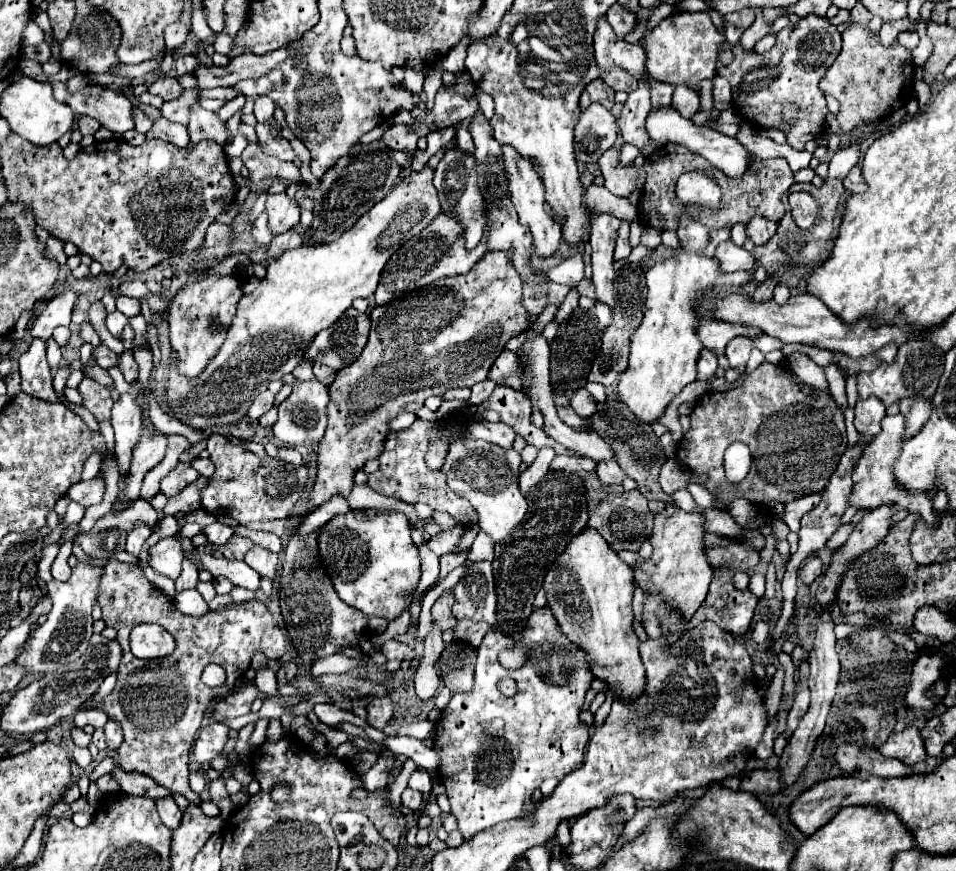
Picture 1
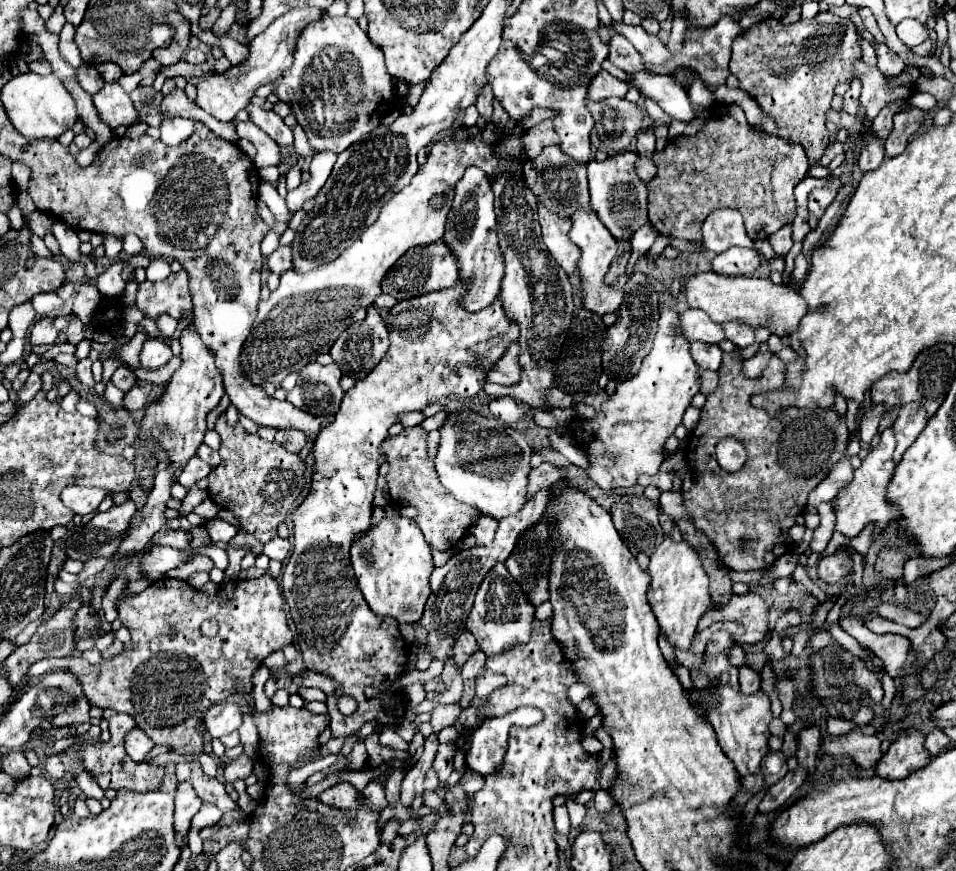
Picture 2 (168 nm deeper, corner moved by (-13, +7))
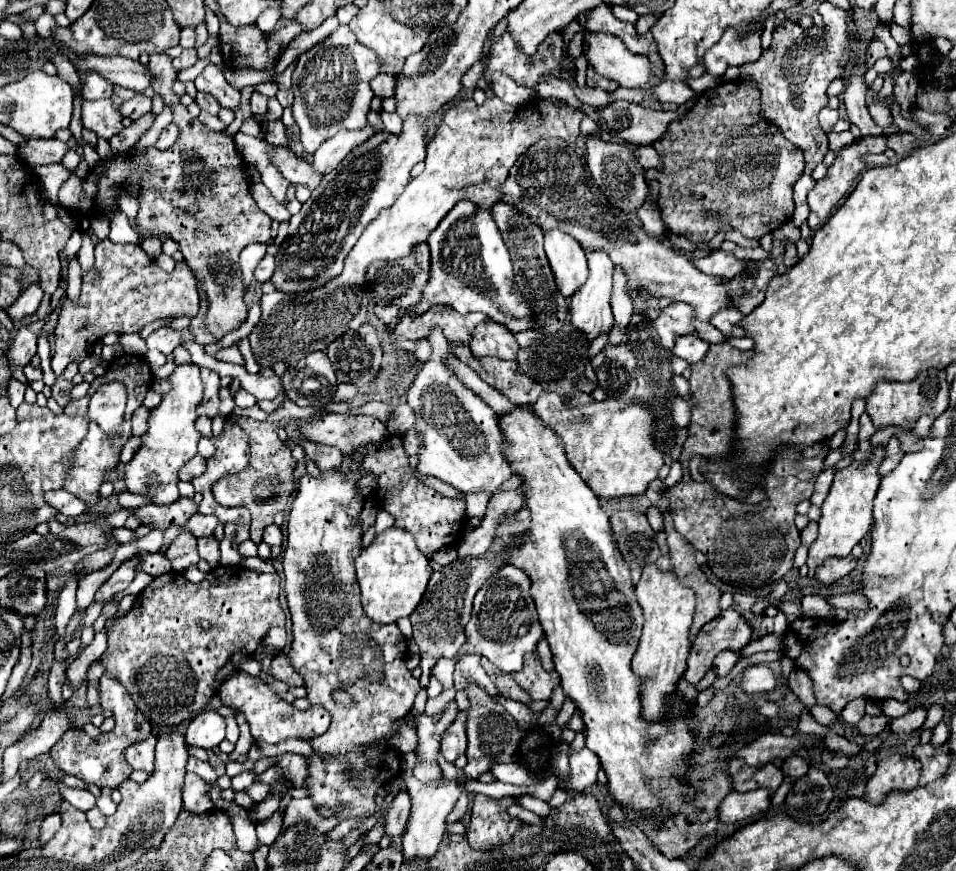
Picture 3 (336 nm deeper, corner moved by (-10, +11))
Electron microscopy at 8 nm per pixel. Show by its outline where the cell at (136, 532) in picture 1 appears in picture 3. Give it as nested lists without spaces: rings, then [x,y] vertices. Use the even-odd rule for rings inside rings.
[[[161,328],[153,332],[147,338],[147,348],[155,348],[159,352],[173,352],[177,346],[183,346],[185,342],[193,342],[193,332],[189,328],[185,330],[173,330],[173,328]]]

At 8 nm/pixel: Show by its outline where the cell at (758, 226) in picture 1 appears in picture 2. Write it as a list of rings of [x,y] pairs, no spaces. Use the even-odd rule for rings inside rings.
[[[788,224],[788,226],[784,226],[784,228],[780,228],[778,232],[774,232],[774,234],[770,234],[768,236],[768,242],[772,244],[772,248],[774,248],[774,252],[778,254],[778,256],[786,256],[788,254],[788,250],[792,248],[792,238],[790,238],[790,232],[792,232],[792,226]]]

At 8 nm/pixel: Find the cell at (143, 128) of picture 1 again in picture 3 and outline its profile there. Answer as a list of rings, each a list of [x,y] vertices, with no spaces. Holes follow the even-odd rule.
[[[135,94],[135,98],[123,102],[123,106],[119,108],[123,118],[131,118],[137,120],[139,116],[147,114],[151,110],[151,98],[147,98],[145,94]]]

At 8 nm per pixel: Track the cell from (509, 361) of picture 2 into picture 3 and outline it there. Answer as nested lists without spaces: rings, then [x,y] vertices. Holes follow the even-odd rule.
[[[489,319],[473,330],[469,346],[477,358],[497,356],[501,360],[515,360],[520,348],[513,333]]]

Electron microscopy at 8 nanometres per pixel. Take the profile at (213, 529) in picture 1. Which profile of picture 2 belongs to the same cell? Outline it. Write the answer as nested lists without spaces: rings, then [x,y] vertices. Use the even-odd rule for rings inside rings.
[[[212,518],[212,520],[208,520],[208,522],[206,522],[206,530],[208,530],[208,534],[210,534],[210,538],[212,538],[214,542],[228,542],[228,540],[234,538],[236,532],[238,532],[236,526],[228,524],[228,522],[222,520],[222,518]]]

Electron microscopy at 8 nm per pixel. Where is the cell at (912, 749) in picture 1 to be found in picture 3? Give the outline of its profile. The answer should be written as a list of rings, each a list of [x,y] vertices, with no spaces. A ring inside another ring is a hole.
[[[889,756],[887,760],[881,760],[877,766],[877,772],[867,782],[865,800],[873,806],[879,806],[885,802],[887,794],[895,790],[913,790],[919,782],[921,764],[915,758],[901,758],[901,756]]]

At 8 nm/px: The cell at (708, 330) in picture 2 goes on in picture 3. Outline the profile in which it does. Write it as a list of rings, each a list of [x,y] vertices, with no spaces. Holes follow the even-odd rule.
[[[673,302],[667,308],[663,308],[655,320],[655,328],[661,338],[661,344],[671,350],[677,336],[695,332],[691,320],[693,320],[693,308],[689,308],[683,302]]]

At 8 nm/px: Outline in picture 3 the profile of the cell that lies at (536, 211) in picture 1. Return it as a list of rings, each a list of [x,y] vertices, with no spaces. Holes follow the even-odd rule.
[[[551,230],[545,234],[545,254],[561,296],[573,296],[589,276],[587,258],[579,242],[569,234],[561,234],[561,230]]]

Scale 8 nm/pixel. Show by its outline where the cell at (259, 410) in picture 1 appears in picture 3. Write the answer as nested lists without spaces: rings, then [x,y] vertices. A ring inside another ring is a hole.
[[[237,345],[223,348],[219,350],[214,356],[219,361],[245,365],[244,357],[240,353]]]

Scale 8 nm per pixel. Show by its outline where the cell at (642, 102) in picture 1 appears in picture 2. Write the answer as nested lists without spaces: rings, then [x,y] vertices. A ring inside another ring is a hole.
[[[650,124],[648,128],[644,128],[644,130],[636,136],[638,154],[650,158],[654,153],[654,144],[656,144],[656,138],[654,138],[654,124]]]

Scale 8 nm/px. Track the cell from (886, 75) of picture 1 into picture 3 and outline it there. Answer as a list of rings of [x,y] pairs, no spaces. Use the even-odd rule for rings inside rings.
[[[873,102],[873,104],[869,106],[869,112],[871,112],[871,116],[873,116],[873,120],[875,120],[875,124],[877,124],[877,126],[887,128],[887,126],[891,126],[891,124],[893,124],[891,108],[887,108],[885,104],[881,104],[881,102]]]

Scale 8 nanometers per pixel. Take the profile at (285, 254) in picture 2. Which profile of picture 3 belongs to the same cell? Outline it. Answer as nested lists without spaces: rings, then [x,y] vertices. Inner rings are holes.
[[[267,254],[267,256],[257,264],[257,268],[255,268],[255,280],[257,280],[259,284],[267,282],[267,280],[273,276],[273,270],[275,270],[275,258]]]

